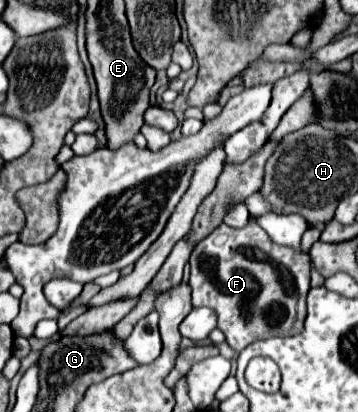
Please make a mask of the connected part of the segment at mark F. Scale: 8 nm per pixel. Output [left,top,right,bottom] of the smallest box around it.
[189,222,311,352]

